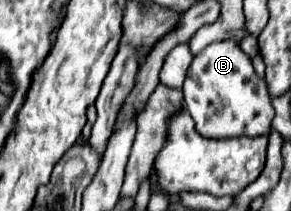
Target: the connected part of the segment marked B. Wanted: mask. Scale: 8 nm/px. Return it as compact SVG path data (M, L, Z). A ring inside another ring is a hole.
M230 39L216 41L194 57L182 91L186 109L202 137L256 137L268 135L272 129L270 123L274 119L274 107L270 103L266 79L258 77L250 57Z

